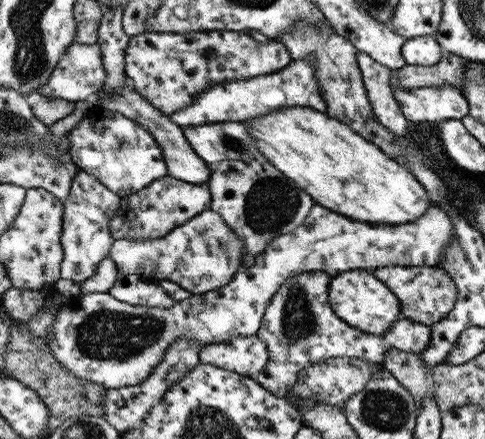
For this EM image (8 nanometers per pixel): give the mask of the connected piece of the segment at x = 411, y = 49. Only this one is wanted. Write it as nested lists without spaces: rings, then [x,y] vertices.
[[[435,35],[417,36],[402,46],[402,57],[412,66],[436,66],[444,53]]]

